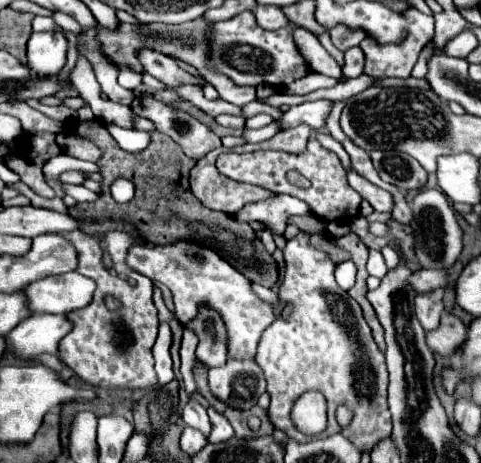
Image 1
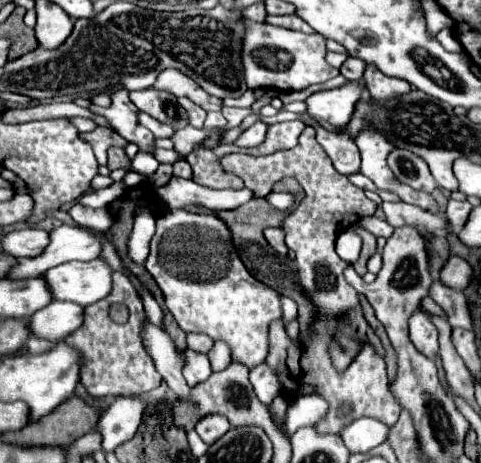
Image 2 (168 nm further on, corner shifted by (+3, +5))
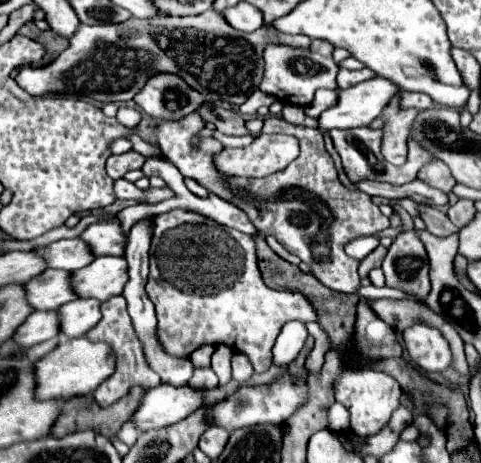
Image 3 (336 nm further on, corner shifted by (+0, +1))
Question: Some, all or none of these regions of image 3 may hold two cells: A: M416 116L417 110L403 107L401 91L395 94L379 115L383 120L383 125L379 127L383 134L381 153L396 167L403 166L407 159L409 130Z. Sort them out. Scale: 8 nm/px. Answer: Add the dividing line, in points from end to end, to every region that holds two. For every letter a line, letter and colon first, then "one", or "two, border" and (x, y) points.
A: one

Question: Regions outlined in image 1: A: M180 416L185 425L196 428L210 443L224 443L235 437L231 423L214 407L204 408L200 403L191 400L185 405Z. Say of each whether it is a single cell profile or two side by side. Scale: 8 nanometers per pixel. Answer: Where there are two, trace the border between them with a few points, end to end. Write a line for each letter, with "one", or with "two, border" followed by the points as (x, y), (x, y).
A: two, border (207, 408), (206, 411), (211, 425), (211, 431), (207, 438)

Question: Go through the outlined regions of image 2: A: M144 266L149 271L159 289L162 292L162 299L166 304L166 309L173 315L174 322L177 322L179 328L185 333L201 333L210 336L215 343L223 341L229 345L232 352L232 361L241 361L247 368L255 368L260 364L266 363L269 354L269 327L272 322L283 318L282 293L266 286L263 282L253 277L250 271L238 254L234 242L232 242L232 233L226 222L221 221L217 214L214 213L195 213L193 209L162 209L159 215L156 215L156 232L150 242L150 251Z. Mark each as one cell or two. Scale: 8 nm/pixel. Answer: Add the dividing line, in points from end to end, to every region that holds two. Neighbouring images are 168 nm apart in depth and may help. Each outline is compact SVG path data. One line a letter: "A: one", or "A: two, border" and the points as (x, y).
A: one

